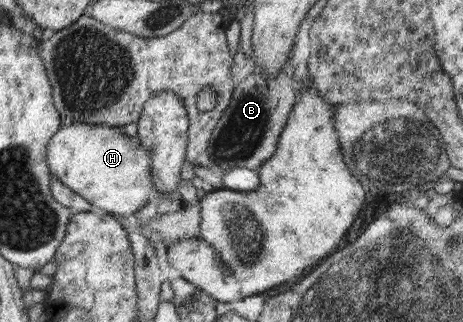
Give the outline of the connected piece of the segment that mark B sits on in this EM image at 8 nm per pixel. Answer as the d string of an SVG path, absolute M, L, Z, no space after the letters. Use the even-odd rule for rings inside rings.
M293 51L273 79L267 81L263 69L257 68L243 83L234 87L231 103L215 126L207 149L213 163L224 171L233 168L256 170L276 153L287 118L299 99L299 89L293 85L292 54Z

